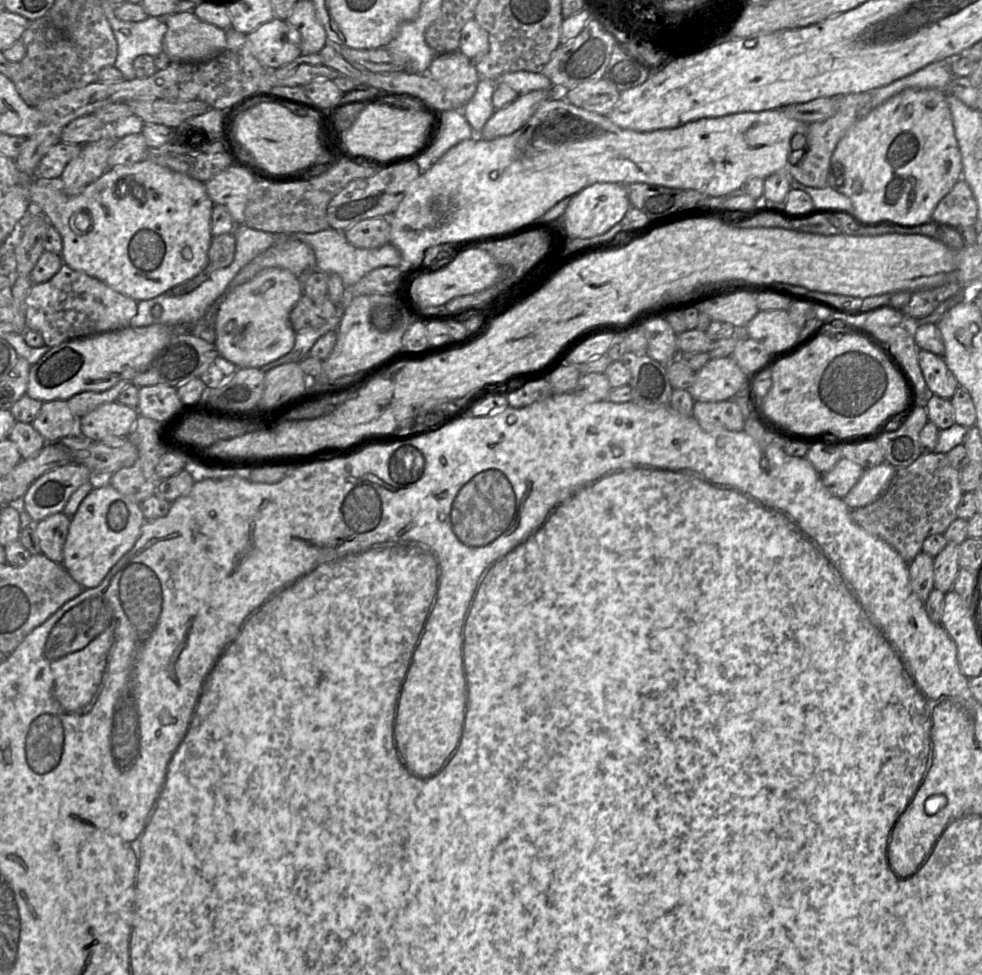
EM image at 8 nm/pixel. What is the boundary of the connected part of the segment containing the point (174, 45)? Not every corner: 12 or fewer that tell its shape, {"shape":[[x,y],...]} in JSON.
{"shape":[[193,11],[168,16],[163,52],[204,62],[226,46],[226,30]]}

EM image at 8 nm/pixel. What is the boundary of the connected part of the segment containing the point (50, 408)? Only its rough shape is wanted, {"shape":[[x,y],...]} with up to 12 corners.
{"shape":[[67,401],[42,403],[31,424],[46,443],[77,433]]}

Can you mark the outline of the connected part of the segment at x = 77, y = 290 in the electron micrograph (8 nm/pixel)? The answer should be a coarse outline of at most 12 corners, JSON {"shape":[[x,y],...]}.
{"shape":[[63,263],[26,327],[52,348],[129,326],[137,303]]}

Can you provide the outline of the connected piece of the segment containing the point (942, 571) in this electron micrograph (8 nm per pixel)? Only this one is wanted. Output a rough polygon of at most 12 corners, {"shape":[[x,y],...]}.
{"shape":[[959,545],[934,557],[934,588],[950,591],[959,570]]}

